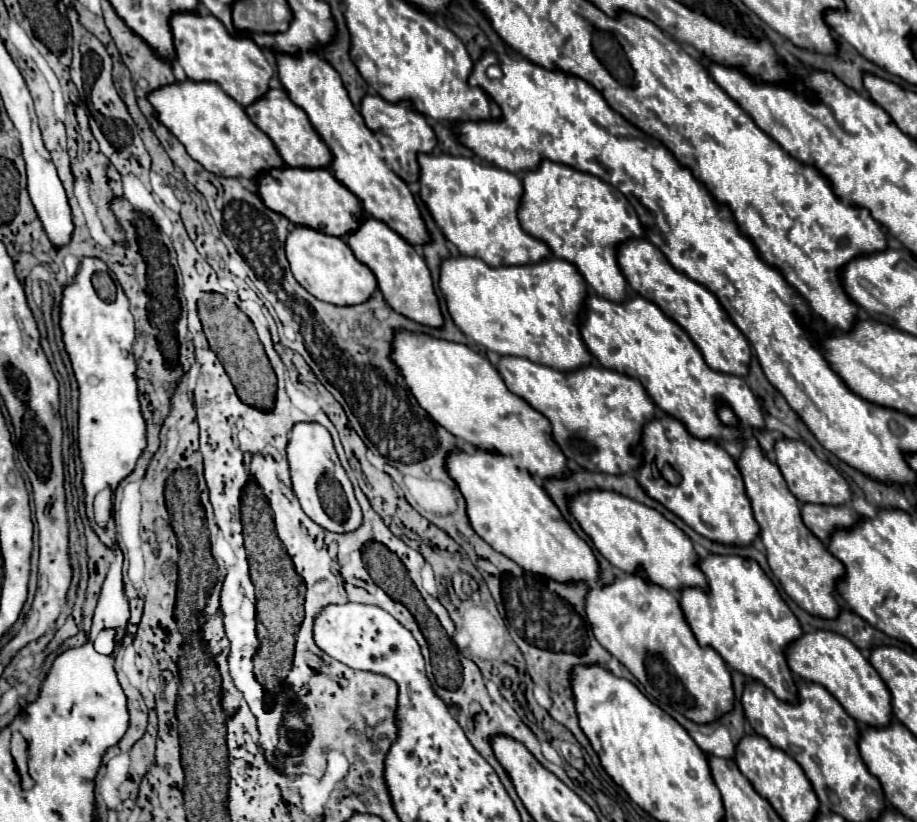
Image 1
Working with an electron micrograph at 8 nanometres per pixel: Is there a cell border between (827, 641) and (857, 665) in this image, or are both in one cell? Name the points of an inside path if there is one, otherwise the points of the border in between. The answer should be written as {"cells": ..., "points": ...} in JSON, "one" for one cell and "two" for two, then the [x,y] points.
{"cells":"one","points":[[847,648]]}

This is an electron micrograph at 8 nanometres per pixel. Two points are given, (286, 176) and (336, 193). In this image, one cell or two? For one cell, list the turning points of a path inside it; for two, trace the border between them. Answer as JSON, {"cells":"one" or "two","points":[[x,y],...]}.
{"cells":"one","points":[[313,184]]}

